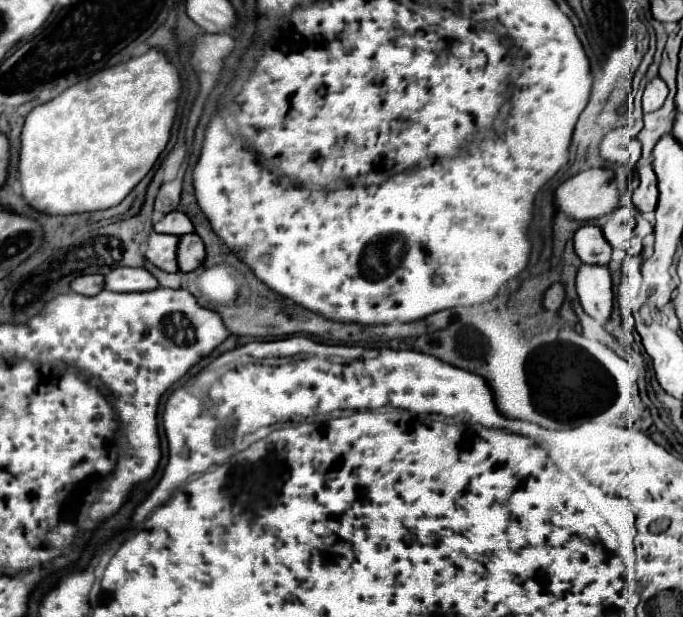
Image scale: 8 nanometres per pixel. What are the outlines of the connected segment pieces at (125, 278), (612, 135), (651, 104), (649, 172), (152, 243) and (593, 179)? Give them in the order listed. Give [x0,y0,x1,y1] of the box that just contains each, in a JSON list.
[[105,267,159,291],[599,125,641,167],[643,77,667,113],[633,167,657,213],[145,233,179,273],[555,167,621,221]]

